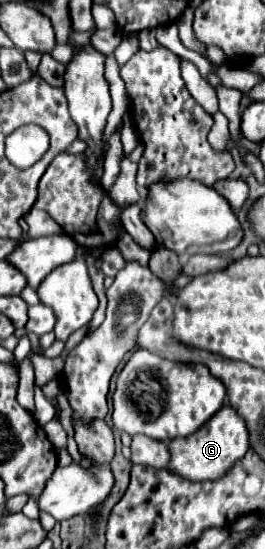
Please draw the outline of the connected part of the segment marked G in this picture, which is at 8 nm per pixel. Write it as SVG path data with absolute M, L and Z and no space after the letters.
M225 404L223 410L219 410L219 414L211 418L211 422L205 422L205 426L197 434L169 440L167 446L171 454L167 470L171 470L171 474L179 474L189 482L205 482L223 478L223 474L227 474L227 470L231 470L231 466L239 458L243 458L243 454L249 450L249 434L245 420L237 416L237 412L229 404Z

